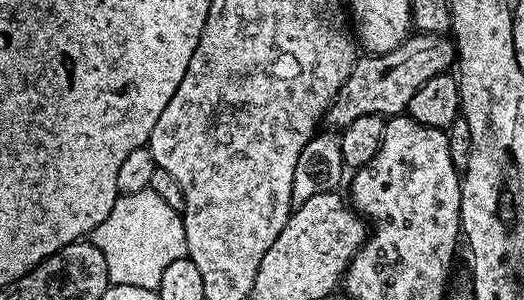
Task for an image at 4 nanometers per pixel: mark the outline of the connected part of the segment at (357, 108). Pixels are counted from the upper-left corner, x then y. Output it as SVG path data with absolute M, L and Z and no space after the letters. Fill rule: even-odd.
M418 33L406 38L404 44L391 52L358 57L343 88L339 88L329 106L327 122L330 127L344 128L351 124L351 120L359 120L359 116L392 116L408 111L411 96L415 96L427 80L446 73L454 62L455 46L445 34Z

